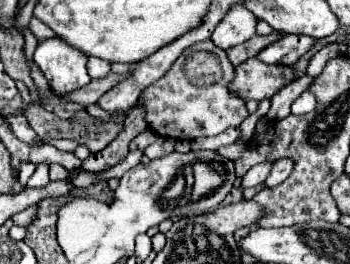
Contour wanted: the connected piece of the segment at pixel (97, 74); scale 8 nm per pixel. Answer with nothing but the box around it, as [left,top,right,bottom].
[88,56,110,80]

